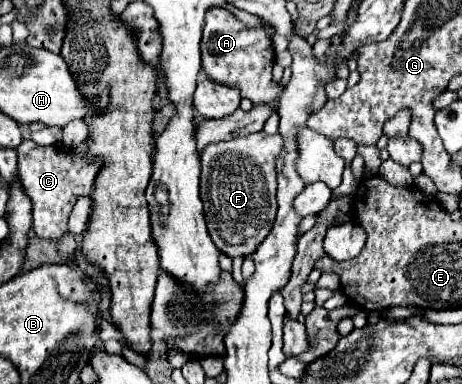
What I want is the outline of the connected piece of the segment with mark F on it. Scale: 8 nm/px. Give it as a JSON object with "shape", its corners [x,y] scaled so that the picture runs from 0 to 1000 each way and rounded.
{"shape":[[[561,341],[452,378],[435,393],[435,523],[461,633],[491,669],[539,669],[587,602],[600,555],[595,414],[608,398],[608,352]]]}

